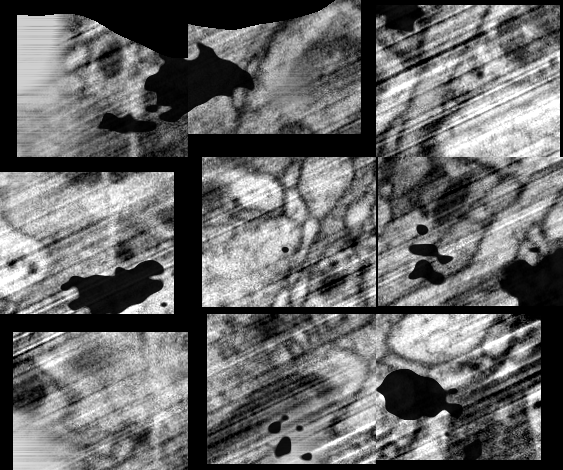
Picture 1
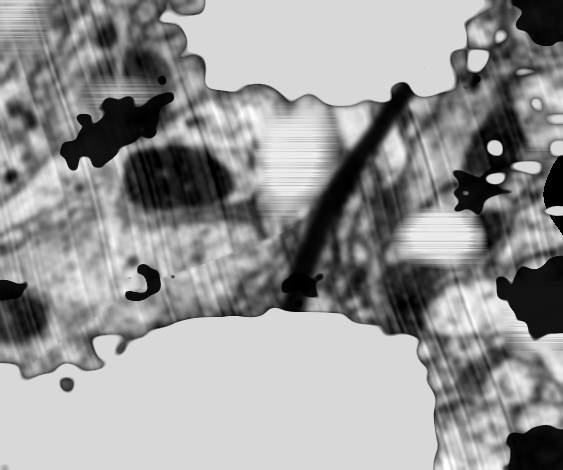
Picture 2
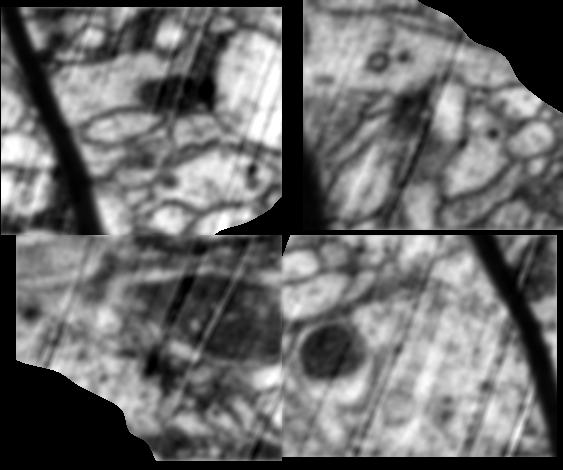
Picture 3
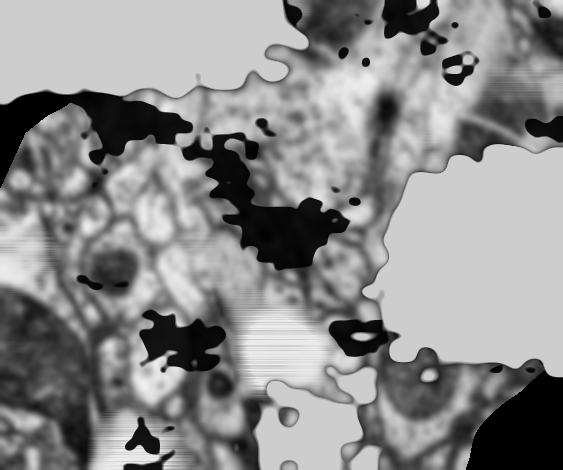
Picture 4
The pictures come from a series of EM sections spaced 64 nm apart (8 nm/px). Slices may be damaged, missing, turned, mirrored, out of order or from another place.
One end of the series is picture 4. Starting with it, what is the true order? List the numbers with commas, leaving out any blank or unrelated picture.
4, 1, 3, 2

